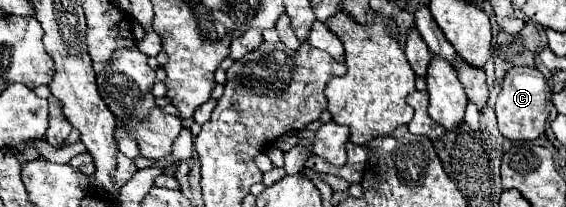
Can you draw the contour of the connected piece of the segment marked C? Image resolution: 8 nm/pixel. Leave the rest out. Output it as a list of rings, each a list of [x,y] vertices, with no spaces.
[[[517,66],[511,68],[501,84],[501,92],[495,104],[499,132],[509,140],[537,140],[545,132],[545,122],[549,116],[547,106],[547,82],[537,68]]]

